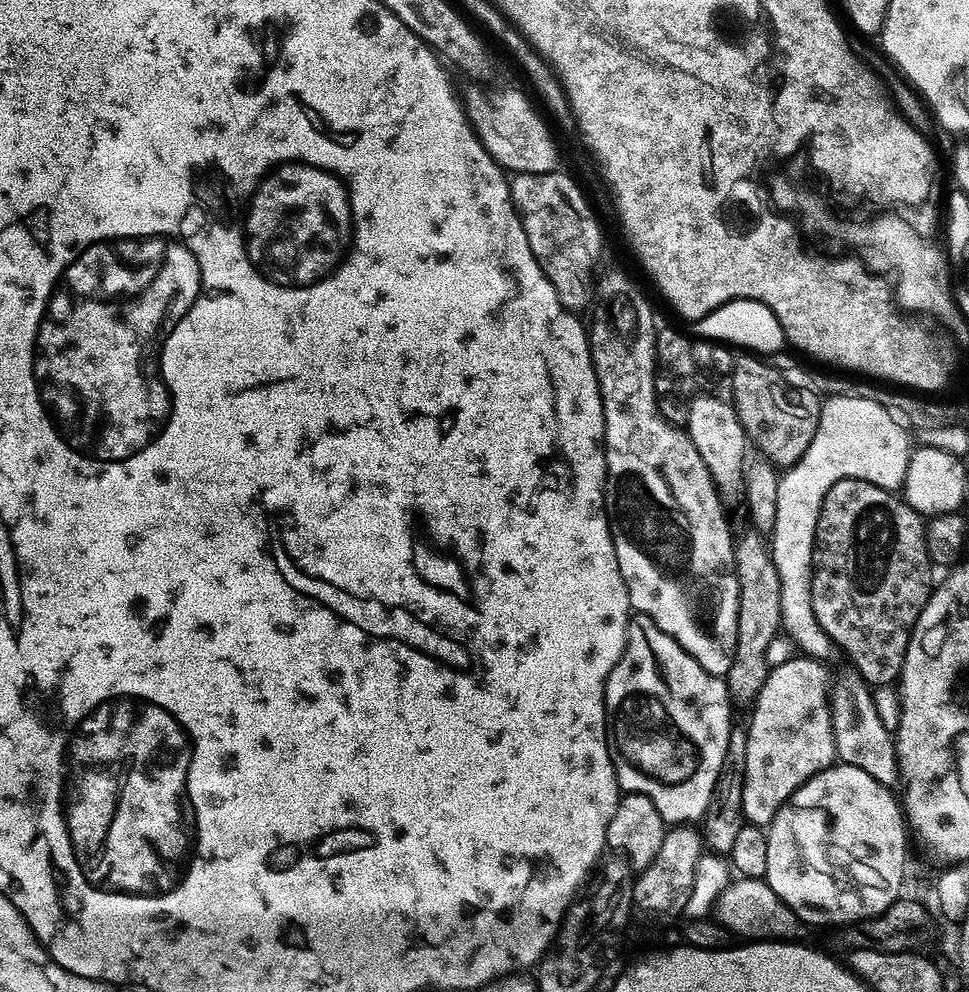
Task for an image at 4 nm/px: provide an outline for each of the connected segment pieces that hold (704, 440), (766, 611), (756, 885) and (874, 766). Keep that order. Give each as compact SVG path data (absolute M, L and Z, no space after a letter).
M702 396L693 403L690 402L686 431L698 454L701 454L706 470L710 470L710 478L720 494L721 501L729 502L728 500L739 501L744 494L744 462L748 456L748 437L734 405L727 399L724 400Z
M749 532L735 543L736 577L739 580L738 637L735 639L734 658L724 677L728 697L735 707L749 707L755 703L768 677L770 667L765 661L766 649L780 630L781 583L773 564L771 551L763 544L763 537Z
M741 877L728 883L714 905L714 918L731 935L738 934L746 940L766 942L781 939L786 942L797 939L797 935L804 930L796 913L777 896L765 879Z
M847 670L830 684L830 709L832 712L832 734L836 747L836 760L841 764L856 766L870 774L878 782L892 786L897 783L896 741L893 733L882 726L878 712L874 710L872 693L860 673Z

